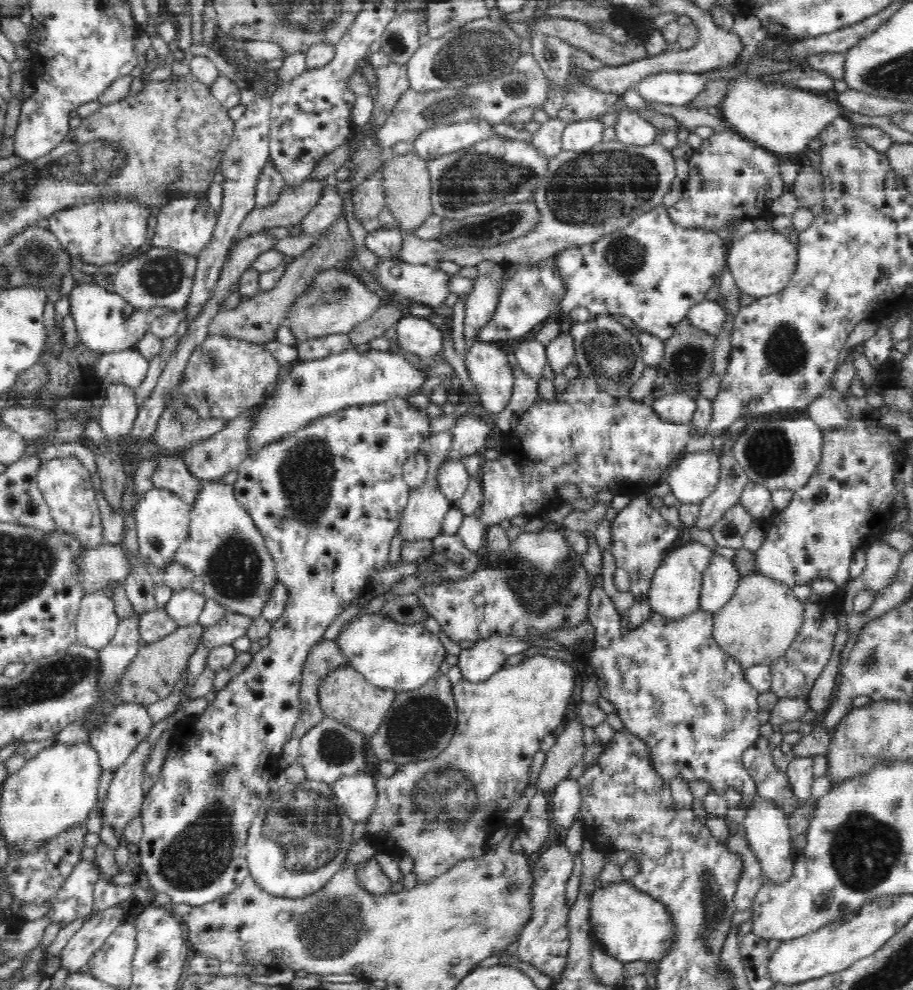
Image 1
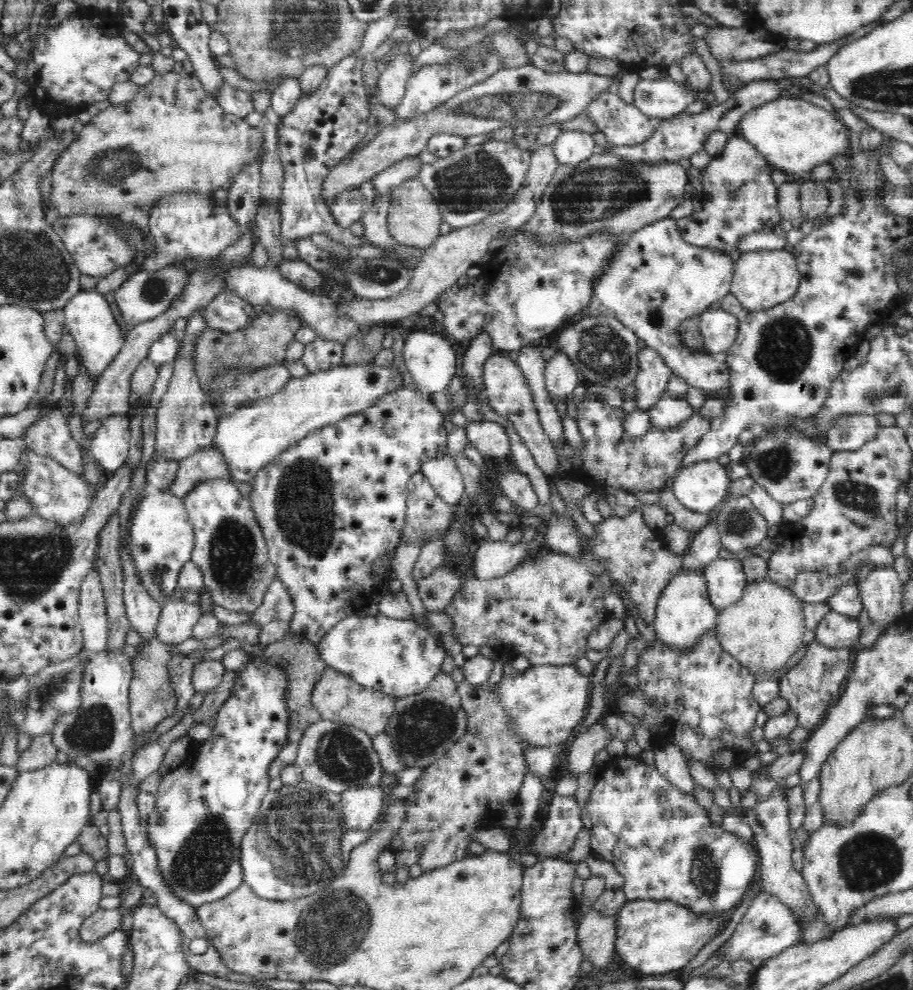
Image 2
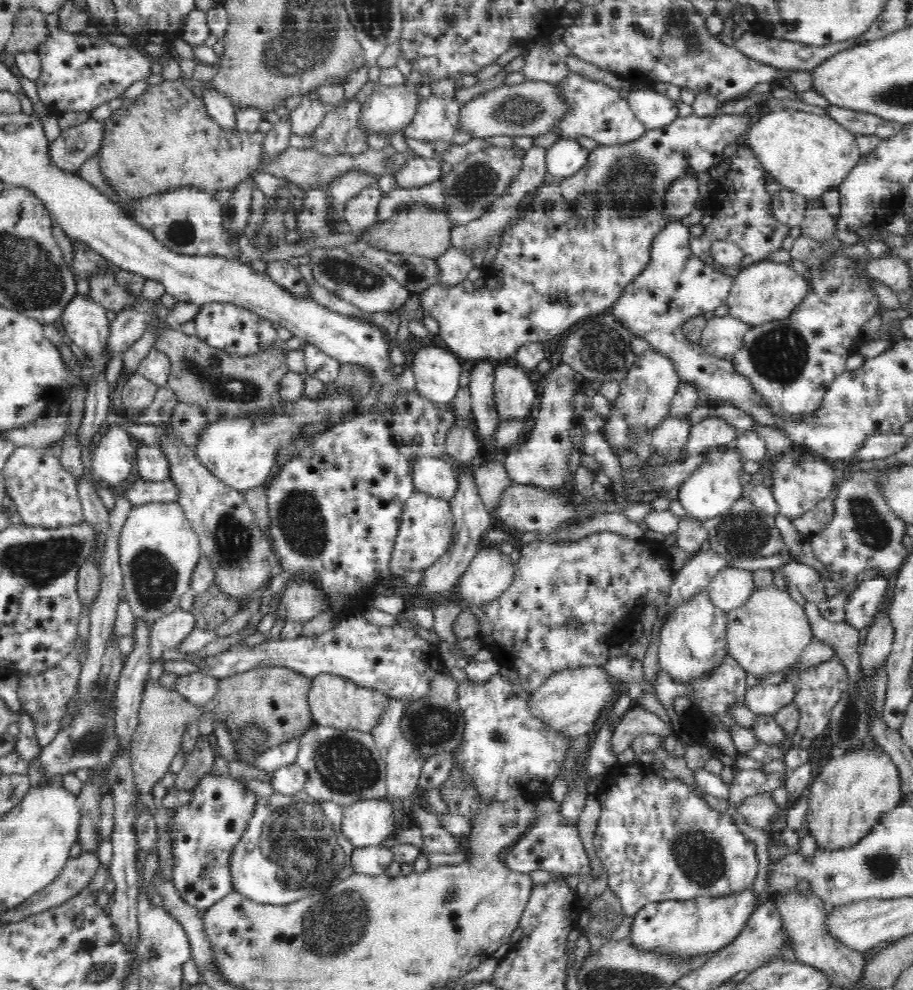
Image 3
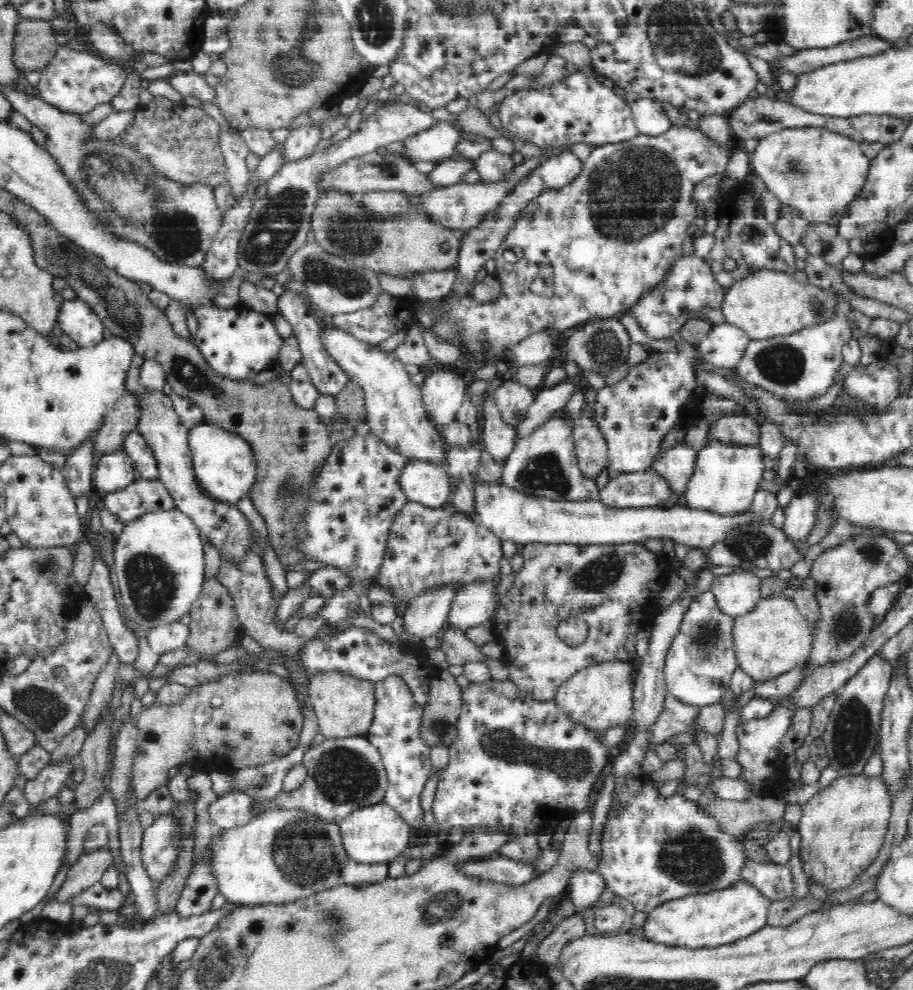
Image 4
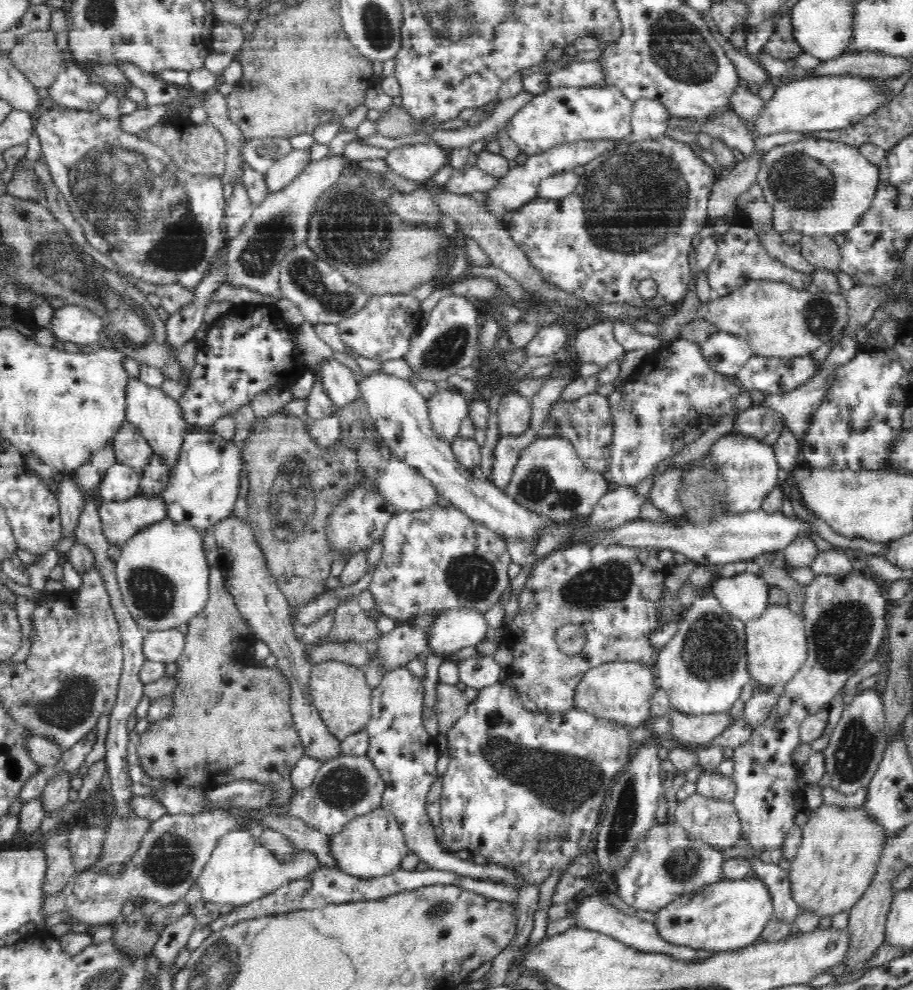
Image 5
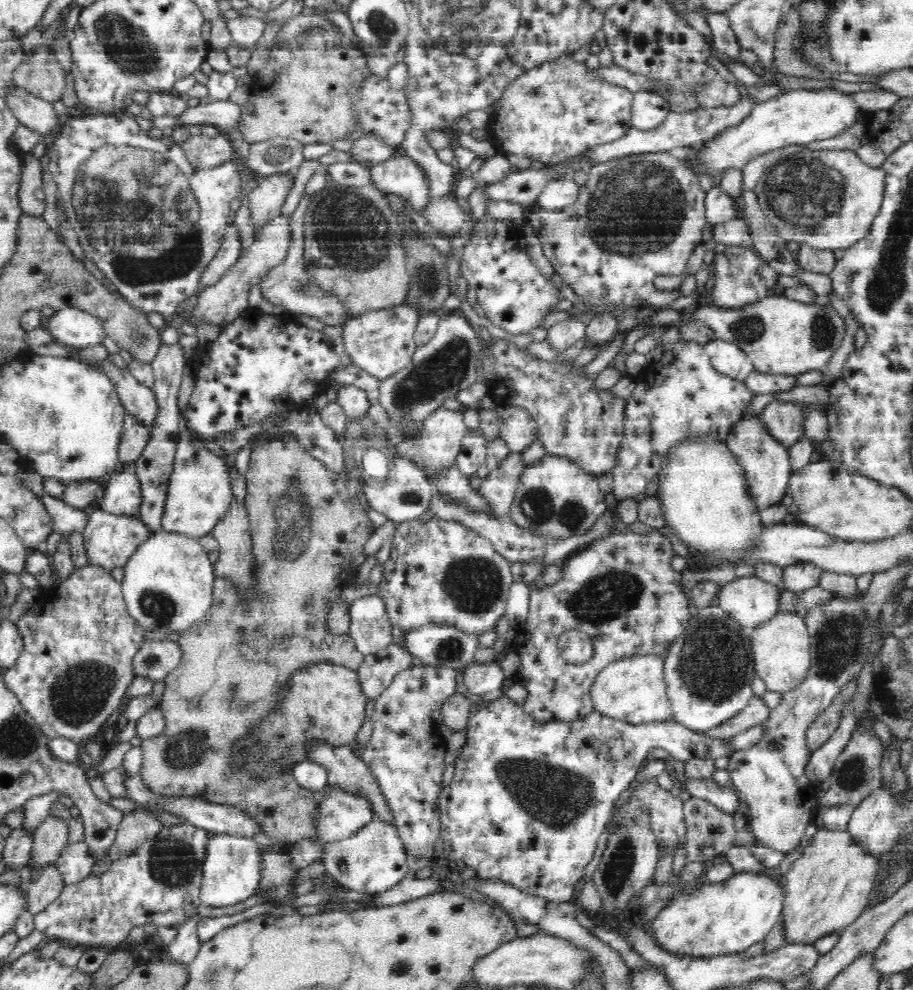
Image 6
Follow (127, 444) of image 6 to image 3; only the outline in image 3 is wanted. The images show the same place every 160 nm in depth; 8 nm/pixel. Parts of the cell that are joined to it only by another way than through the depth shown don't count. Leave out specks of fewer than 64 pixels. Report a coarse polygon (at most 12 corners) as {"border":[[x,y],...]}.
{"border":[[135,442],[138,477],[169,479],[162,449]]}

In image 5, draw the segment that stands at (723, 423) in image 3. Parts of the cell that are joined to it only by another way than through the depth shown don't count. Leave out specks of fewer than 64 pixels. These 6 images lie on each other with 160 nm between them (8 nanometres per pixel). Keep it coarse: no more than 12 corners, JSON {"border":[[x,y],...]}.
{"border":[[765,404],[741,412],[734,429],[775,445],[788,429]]}

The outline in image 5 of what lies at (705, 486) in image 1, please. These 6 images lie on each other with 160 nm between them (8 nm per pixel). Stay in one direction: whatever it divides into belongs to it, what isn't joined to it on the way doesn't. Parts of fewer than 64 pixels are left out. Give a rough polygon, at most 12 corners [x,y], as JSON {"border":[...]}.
{"border":[[733,430],[711,446],[727,510],[756,512],[779,487],[773,445]]}

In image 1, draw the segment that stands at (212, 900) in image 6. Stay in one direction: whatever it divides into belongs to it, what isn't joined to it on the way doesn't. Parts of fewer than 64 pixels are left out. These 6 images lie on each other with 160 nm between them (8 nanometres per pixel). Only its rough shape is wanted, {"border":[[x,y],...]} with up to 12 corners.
{"border":[[292,783],[247,833],[249,876],[276,897],[321,890],[355,823]]}

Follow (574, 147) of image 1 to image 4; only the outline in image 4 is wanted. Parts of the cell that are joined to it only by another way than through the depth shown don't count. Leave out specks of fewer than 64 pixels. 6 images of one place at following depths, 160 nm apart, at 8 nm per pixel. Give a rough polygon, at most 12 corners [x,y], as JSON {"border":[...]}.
{"border":[[573,153],[545,162],[538,170],[544,188],[574,182],[583,163]]}

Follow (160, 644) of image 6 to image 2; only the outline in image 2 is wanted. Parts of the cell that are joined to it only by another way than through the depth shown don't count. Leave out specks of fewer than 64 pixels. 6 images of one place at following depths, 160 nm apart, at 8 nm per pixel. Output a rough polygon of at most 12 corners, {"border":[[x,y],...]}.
{"border":[[172,598],[160,610],[156,639],[168,647],[192,638],[200,607]]}

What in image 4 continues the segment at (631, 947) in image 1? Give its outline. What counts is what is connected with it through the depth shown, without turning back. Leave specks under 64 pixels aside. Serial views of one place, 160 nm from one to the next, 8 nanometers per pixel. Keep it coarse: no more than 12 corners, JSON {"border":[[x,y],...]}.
{"border":[[742,880],[649,912],[646,939],[692,950],[741,941],[772,903]]}

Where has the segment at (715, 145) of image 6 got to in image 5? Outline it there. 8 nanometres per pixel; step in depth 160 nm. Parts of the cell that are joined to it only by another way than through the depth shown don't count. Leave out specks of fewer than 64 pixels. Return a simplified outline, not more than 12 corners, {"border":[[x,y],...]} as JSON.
{"border":[[811,76],[776,88],[746,137],[844,130],[885,100],[879,82]]}

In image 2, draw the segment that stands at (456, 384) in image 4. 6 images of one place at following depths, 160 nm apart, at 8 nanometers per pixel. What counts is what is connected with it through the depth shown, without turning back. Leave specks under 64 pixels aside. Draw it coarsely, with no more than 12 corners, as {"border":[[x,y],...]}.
{"border":[[414,331],[398,355],[419,391],[448,391],[458,352],[442,335]]}

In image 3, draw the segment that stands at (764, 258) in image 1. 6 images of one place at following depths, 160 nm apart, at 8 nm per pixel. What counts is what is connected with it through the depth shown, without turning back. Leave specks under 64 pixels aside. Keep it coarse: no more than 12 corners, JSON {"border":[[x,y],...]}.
{"border":[[790,265],[733,278],[729,315],[749,327],[788,320],[811,283]]}

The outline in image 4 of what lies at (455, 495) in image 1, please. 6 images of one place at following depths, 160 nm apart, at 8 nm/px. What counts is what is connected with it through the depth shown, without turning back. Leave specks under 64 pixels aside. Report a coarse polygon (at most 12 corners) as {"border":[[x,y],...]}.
{"border":[[411,461],[398,485],[407,501],[430,508],[451,502],[443,468]]}

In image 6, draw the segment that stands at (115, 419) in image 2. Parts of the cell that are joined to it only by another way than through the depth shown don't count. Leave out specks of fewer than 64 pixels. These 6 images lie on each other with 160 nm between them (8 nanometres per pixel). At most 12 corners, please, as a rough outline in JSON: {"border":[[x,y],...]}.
{"border":[[133,470],[118,471],[105,487],[101,509],[138,518],[143,503]]}

